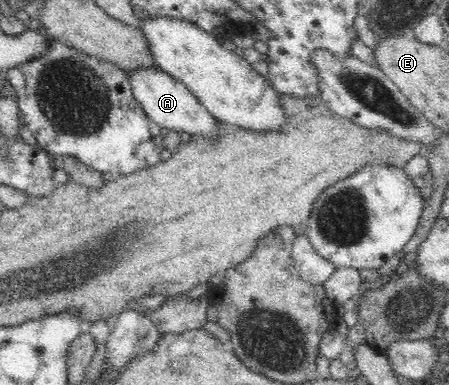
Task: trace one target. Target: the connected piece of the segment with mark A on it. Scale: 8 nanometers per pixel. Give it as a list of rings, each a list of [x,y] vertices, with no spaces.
[[[140,67],[127,72],[133,89],[134,98],[144,110],[151,122],[161,127],[172,129],[176,132],[188,132],[188,134],[217,139],[218,120],[208,113],[208,110],[199,100],[172,75],[156,67]]]

